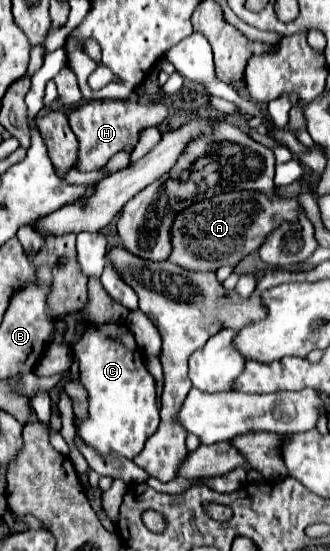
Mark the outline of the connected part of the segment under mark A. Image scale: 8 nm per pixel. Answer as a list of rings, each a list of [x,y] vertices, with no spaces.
[[[302,180],[292,186],[278,188],[278,200],[268,200],[258,192],[228,192],[192,204],[186,212],[178,212],[174,218],[174,228],[170,230],[172,254],[168,260],[192,272],[218,270],[226,264],[236,266],[242,256],[258,250],[264,242],[264,236],[280,222],[296,220],[300,210],[296,196],[304,190],[308,190],[308,186]]]

